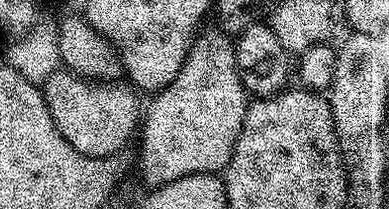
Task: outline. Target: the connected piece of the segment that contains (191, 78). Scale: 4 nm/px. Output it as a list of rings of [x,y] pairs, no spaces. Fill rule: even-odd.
[[[206,32],[195,36],[194,44],[190,48],[190,53],[186,55],[186,61],[182,64],[180,74],[176,74],[176,78],[172,78],[172,82],[163,88],[161,92],[153,97],[154,100],[150,104],[150,109],[145,109],[144,119],[140,124],[140,140],[142,136],[142,172],[146,175],[146,180],[150,183],[151,189],[162,187],[163,184],[168,182],[176,182],[185,176],[195,176],[198,172],[209,172],[211,174],[218,174],[226,167],[226,163],[232,158],[232,150],[236,146],[236,138],[242,129],[244,122],[244,114],[246,113],[246,106],[248,103],[248,93],[246,87],[242,84],[242,79],[238,73],[238,63],[234,57],[234,49],[236,47],[235,41],[230,40],[222,32]]]

